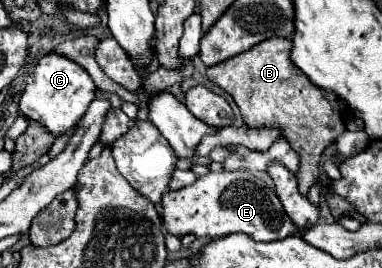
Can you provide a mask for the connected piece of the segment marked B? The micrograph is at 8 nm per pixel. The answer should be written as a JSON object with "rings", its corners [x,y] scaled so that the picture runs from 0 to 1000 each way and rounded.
{"rings":[[[712,138],[607,220],[545,250],[539,280],[555,310],[607,354],[649,474],[738,481],[738,504],[754,511],[764,556],[785,571],[785,646],[775,660],[780,713],[801,728],[838,646],[832,608],[843,563],[874,534],[874,519],[901,496],[906,474],[890,437],[885,362],[869,340],[827,325],[785,257],[775,257],[775,243],[759,228],[759,183],[759,146]]]}

